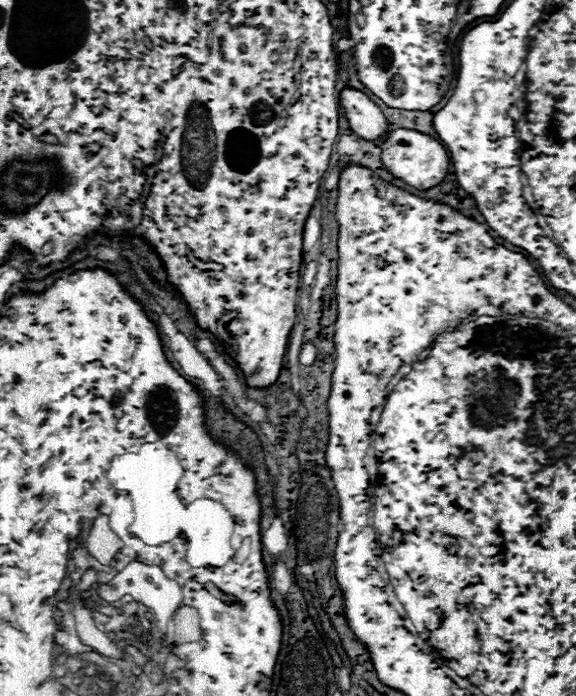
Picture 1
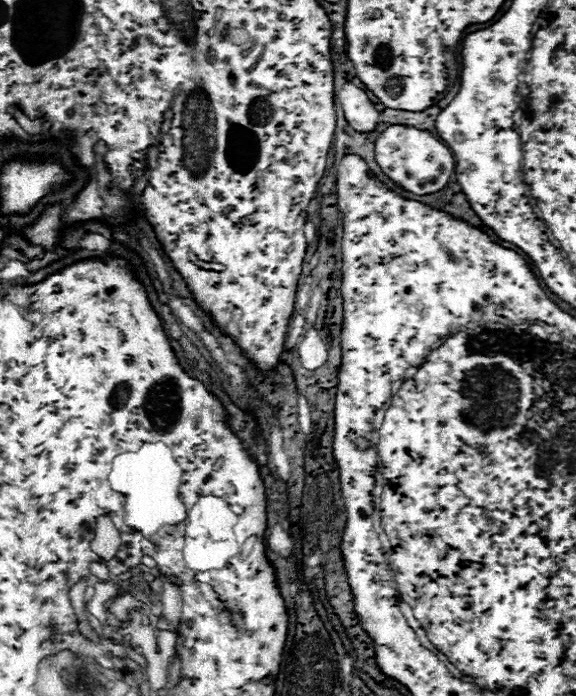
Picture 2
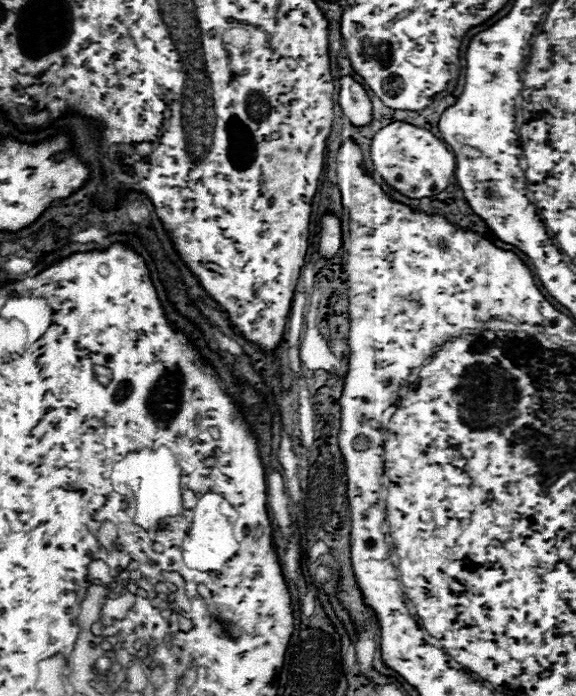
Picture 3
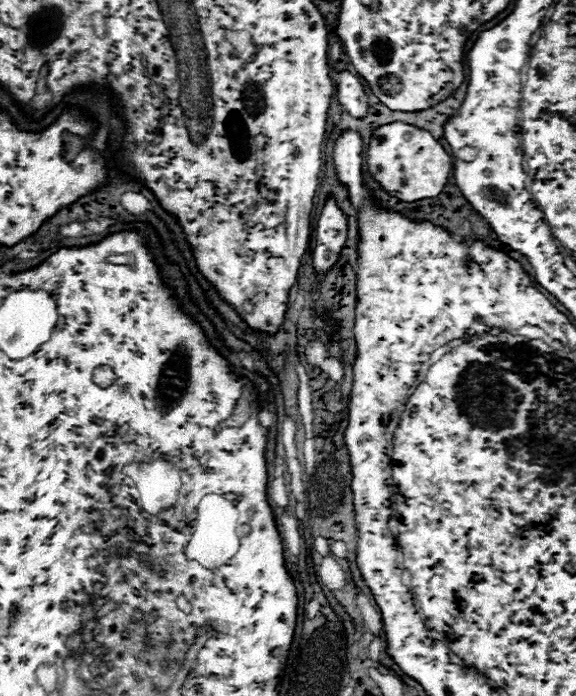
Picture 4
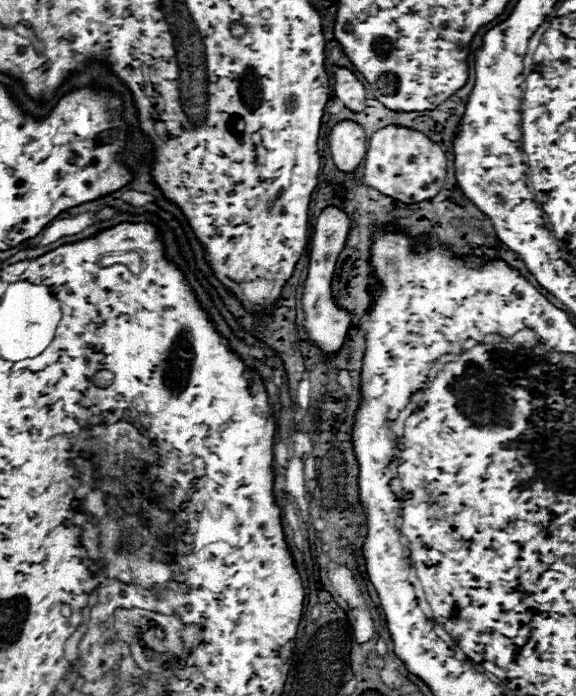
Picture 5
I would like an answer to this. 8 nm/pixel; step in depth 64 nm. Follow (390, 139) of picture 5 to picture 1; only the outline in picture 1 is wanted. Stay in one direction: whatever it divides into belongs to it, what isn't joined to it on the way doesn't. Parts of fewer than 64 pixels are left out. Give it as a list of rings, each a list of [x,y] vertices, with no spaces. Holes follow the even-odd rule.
[[[396,128],[388,132],[388,136],[382,140],[380,160],[394,178],[400,178],[402,182],[406,182],[408,186],[416,190],[430,190],[442,184],[442,180],[448,174],[448,166],[450,166],[450,156],[438,140],[434,140],[432,136],[424,132],[406,130],[406,128]]]

